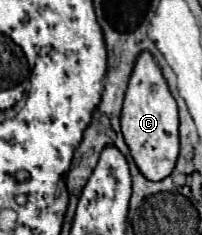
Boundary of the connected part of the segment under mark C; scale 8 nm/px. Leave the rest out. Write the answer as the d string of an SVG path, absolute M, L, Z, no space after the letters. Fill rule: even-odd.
M146 50L140 52L140 56L136 58L136 64L134 64L134 70L132 70L132 76L128 82L126 98L124 98L120 124L122 124L124 140L130 148L130 154L134 158L136 166L140 168L140 172L148 180L166 178L174 170L174 164L178 158L178 148L180 148L178 106L168 90L168 84L162 76L160 66L156 64L154 56Z

